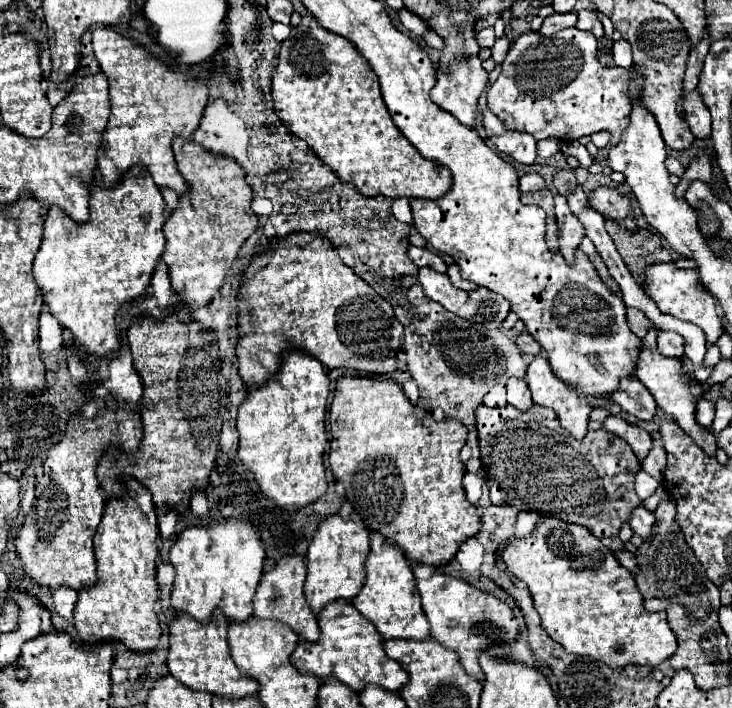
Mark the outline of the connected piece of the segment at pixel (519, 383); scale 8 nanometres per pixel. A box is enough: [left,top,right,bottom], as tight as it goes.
[506,379,534,413]

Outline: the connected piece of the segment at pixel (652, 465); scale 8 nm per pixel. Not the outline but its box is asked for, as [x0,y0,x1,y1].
[642,429,666,479]

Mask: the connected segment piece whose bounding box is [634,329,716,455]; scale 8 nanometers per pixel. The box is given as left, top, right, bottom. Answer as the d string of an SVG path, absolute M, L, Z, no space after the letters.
M650 329L648 335L642 339L642 349L636 361L636 369L634 375L648 387L648 391L654 395L658 407L670 415L674 421L678 421L678 425L688 431L688 435L692 435L692 439L696 443L700 443L700 447L708 453L714 455L716 453L716 439L696 423L694 411L696 411L696 401L704 395L704 385L702 383L694 383L694 381L686 381L686 377L682 375L682 361L680 359L672 359L672 357L664 357L656 351L656 329Z

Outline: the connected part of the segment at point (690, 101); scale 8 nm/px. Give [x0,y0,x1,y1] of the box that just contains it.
[682,91,710,139]

